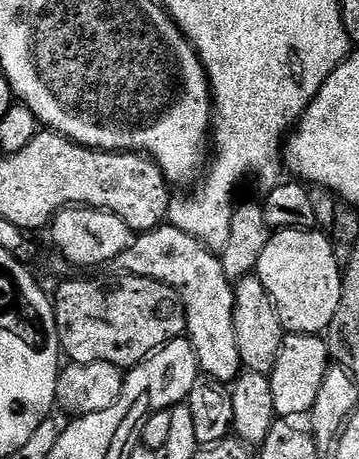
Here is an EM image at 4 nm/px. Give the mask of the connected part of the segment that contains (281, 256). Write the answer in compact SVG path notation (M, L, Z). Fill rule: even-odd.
M301 229L272 233L261 252L257 277L288 335L322 335L337 309L341 270L330 257L323 255L324 250L324 239L318 233Z

